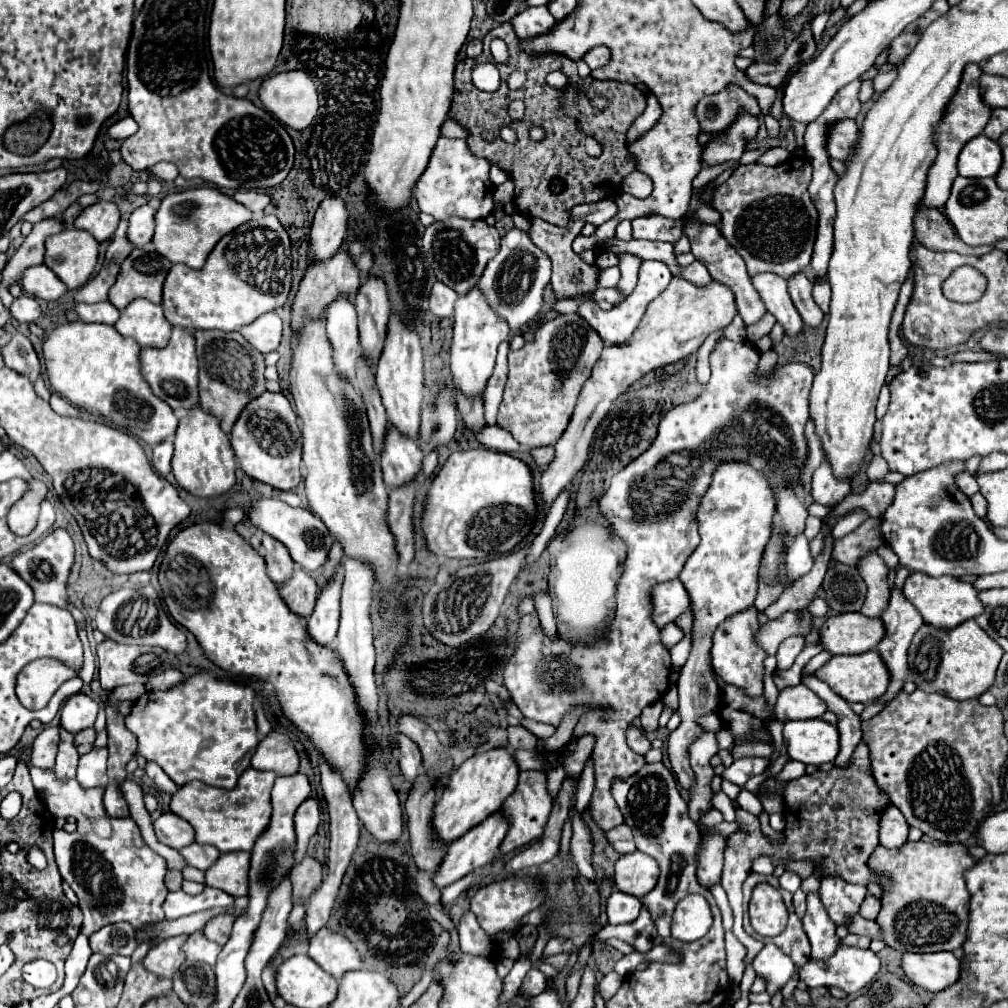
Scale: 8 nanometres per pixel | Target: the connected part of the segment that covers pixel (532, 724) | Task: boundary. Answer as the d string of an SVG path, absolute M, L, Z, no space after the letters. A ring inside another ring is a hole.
M522 719L520 721L520 725L524 727L524 729L528 729L532 735L536 735L538 739L546 739L546 737L550 737L556 729L552 727L552 725L544 725L544 723L538 723L538 721L532 721L532 719Z

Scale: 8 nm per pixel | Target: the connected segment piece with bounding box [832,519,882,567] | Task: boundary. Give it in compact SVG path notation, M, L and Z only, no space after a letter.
M868 519L852 533L834 539L832 545L832 559L854 567L856 557L862 557L870 549L878 549L882 545L882 533L880 533L880 519Z

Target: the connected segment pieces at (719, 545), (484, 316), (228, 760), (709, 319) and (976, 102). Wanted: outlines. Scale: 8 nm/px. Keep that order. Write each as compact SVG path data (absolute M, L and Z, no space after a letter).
M722 461L716 465L712 473L712 483L706 495L700 499L696 519L700 545L684 563L678 579L684 583L690 595L690 611L694 615L692 627L692 651L686 665L678 677L678 697L682 715L682 723L676 731L672 731L668 739L668 755L672 763L674 777L682 791L690 791L694 785L694 773L686 759L686 749L690 741L702 731L696 725L696 717L712 713L712 709L720 703L720 689L716 683L716 675L712 669L712 635L730 613L738 613L738 609L746 609L756 599L758 589L758 565L762 559L762 549L772 533L772 517L776 513L776 497L774 489L768 483L764 471L754 469L746 461Z
M476 287L470 289L470 293L460 295L454 305L454 339L450 349L450 363L452 363L452 377L454 387L460 389L466 395L478 395L486 387L486 381L490 379L490 373L494 369L496 361L496 349L502 341L510 337L508 323L496 315L496 311L488 305L484 293Z
M196 673L186 677L182 683L166 691L146 691L134 701L132 711L126 717L126 727L138 739L136 755L146 761L160 765L176 785L188 781L204 781L212 787L234 789L238 777L250 767L250 759L258 747L256 715L254 715L254 689L250 685L224 678L219 679L208 673Z
M672 277L670 285L648 303L646 313L636 331L632 333L632 337L624 343L604 347L598 363L592 369L590 379L582 387L582 393L570 417L570 425L564 429L562 437L554 443L554 459L542 471L538 487L540 499L538 505L542 515L546 513L546 509L550 509L552 501L566 489L566 485L570 485L574 475L584 467L594 431L610 411L612 401L618 395L622 395L634 381L642 379L646 373L664 367L668 363L676 363L694 353L712 331L730 325L734 315L736 315L734 295L728 289L724 289L724 285L716 285L716 281L712 281L708 287L700 289L688 283L686 279Z
M968 65L964 69L964 75L962 75L962 83L958 87L958 93L950 105L950 109L946 111L946 119L942 119L942 125L938 125L936 129L936 145L938 145L938 157L934 161L934 165L930 167L930 173L928 173L928 187L926 187L926 195L922 197L920 205L924 209L934 209L934 207L942 207L946 201L948 201L948 195L950 195L950 189L952 189L952 183L954 179L958 177L958 169L956 169L956 161L958 161L958 155L962 151L962 147L978 137L986 123L990 121L990 115L992 115L992 109L986 107L986 103L982 101L982 91L980 91L980 75L982 75L982 69L978 65Z

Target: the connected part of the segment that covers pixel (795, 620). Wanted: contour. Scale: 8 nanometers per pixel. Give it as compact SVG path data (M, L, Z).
M786 611L778 619L768 621L768 625L762 625L758 631L758 643L766 649L768 655L774 655L780 641L792 635L806 637L812 631L812 613L804 611L802 617L798 617L796 611Z

